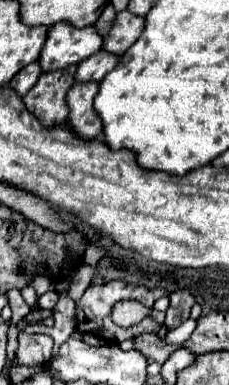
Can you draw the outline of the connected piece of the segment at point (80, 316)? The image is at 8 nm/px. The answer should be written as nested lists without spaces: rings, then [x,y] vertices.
[[[110,280],[110,282],[106,282],[106,284],[92,284],[92,286],[84,292],[84,296],[78,300],[78,304],[76,304],[76,330],[78,330],[80,334],[94,334],[94,336],[98,336],[98,338],[104,338],[104,340],[110,342],[110,344],[120,344],[120,342],[128,340],[128,338],[136,338],[138,334],[144,334],[144,332],[160,332],[162,326],[160,326],[152,316],[146,316],[140,324],[136,324],[136,326],[132,326],[132,328],[118,328],[118,326],[112,322],[112,318],[110,318],[110,310],[112,310],[112,306],[114,306],[118,300],[138,300],[138,302],[142,302],[144,306],[152,308],[152,304],[154,304],[160,296],[165,295],[169,295],[166,289],[162,290],[160,287],[148,289],[145,286],[138,286],[138,284],[128,284],[128,282],[124,282],[124,280]]]

